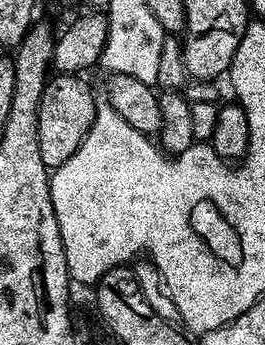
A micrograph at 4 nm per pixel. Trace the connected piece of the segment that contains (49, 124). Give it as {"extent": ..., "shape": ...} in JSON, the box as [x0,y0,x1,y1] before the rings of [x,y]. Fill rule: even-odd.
{"extent":[39,73,97,169],"shape":[[[55,73],[48,78],[43,90],[39,102],[39,144],[41,161],[45,161],[48,169],[60,167],[65,161],[69,161],[69,157],[77,153],[81,141],[93,125],[97,98],[83,79],[86,78]]]}

